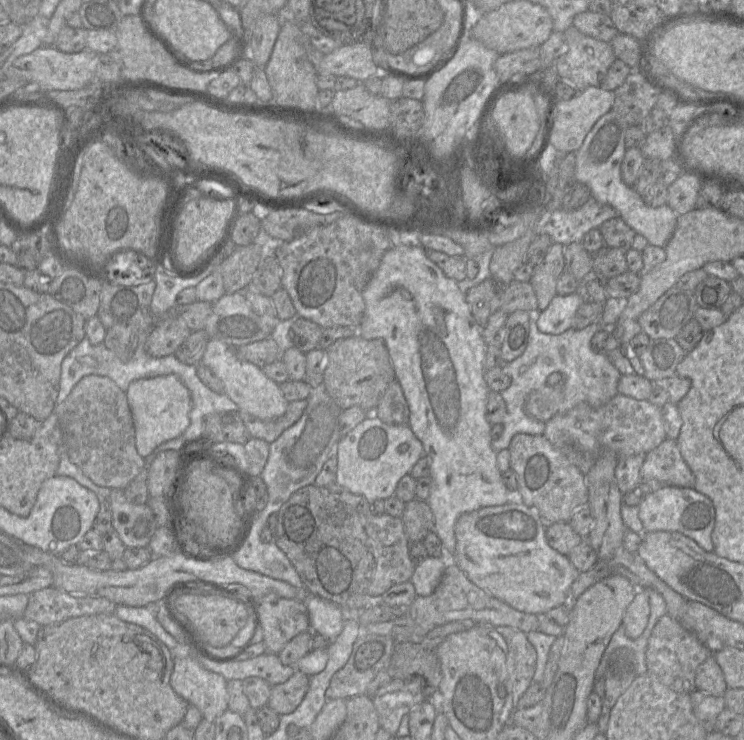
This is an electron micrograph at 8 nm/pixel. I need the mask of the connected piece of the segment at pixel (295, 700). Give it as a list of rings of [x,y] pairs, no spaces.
[[[295,670],[284,683],[272,686],[267,706],[279,715],[292,713],[309,688],[310,676]]]

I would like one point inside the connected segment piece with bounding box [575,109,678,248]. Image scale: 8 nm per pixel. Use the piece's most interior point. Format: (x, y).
(598, 161)

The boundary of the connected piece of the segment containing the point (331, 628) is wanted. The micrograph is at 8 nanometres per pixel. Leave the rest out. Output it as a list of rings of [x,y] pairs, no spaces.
[[[310,595],[303,601],[306,605],[310,630],[328,637],[331,643],[342,632],[346,612],[335,603]]]

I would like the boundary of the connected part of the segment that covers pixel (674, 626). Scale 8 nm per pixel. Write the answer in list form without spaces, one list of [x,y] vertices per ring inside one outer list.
[[[663,615],[655,624],[646,648],[647,673],[671,690],[691,694],[696,689],[697,667],[710,656],[709,649],[698,638],[687,631],[677,620]]]

